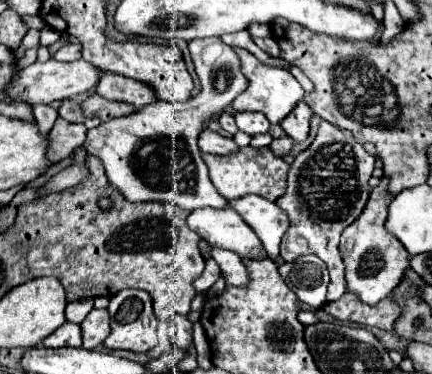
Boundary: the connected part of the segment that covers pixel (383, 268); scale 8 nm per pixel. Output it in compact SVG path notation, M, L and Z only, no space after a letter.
M382 177L380 185L370 191L370 199L362 215L344 229L340 239L340 253L346 263L348 291L356 293L366 303L378 303L382 297L390 295L404 279L404 273L408 269L408 253L404 245L386 229L388 205L392 203L392 199L394 195L390 195L388 191L388 179Z

